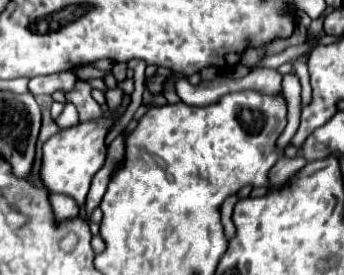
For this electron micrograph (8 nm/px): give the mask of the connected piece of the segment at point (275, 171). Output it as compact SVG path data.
M298 156L298 158L292 158L292 160L288 160L288 158L280 158L280 160L272 166L272 170L270 170L270 174L268 174L270 186L274 188L274 186L284 184L286 178L290 178L294 172L298 172L304 164L306 164L306 160L300 158L300 156Z

